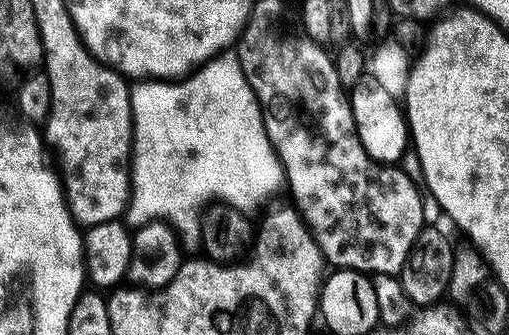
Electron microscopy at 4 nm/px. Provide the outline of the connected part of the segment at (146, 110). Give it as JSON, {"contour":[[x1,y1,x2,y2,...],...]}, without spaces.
{"contour":[[223,51,181,79,142,79,131,84,130,110,134,121,134,143,130,154,130,203,126,206,124,214,124,221,127,226,137,227,147,225,150,221,164,221,180,234,180,240,187,250,194,248,197,250,202,243,200,210,207,203,215,201,231,209,247,211,246,209,256,208,261,201,266,200,278,188,283,188,282,164,268,139,266,128,262,122,262,109,258,106,256,95,240,67,237,52]]}

